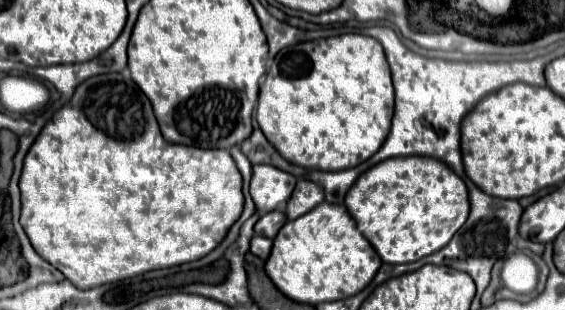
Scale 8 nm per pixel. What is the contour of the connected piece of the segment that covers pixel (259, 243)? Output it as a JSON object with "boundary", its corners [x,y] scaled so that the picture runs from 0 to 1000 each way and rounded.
{"boundary":[[[453,758],[453,765],[446,771],[442,810],[446,810],[450,823],[457,823],[460,835],[474,835],[474,823],[478,823],[478,810],[481,810],[481,771]]]}

